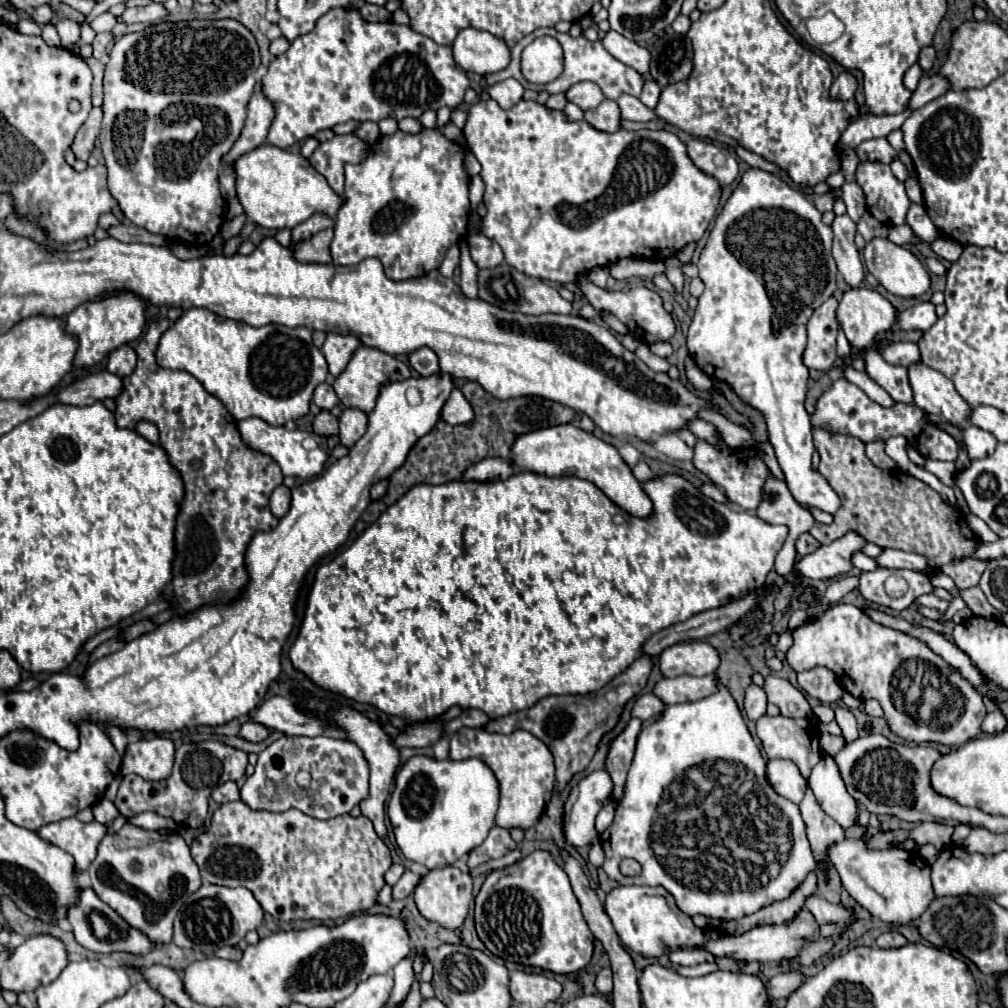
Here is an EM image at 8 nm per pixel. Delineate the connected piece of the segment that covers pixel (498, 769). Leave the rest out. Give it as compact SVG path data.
M463 727L451 735L451 759L465 759L477 755L495 773L501 789L501 801L495 823L503 829L529 829L537 823L555 787L555 765L549 747L529 731L515 729L509 735L489 733L485 729Z

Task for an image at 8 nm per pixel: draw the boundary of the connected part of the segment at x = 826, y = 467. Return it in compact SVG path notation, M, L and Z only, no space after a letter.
M813 429L815 449L821 455L819 473L829 479L839 493L841 507L835 513L831 525L815 523L809 533L821 543L833 543L849 531L863 535L867 541L879 547L893 547L927 557L929 573L941 571L949 575L959 589L971 589L979 585L979 579L987 567L987 561L975 559L975 551L981 539L971 531L963 513L947 505L935 489L927 483L903 475L899 469L879 469L865 455L865 445L851 435L833 435L821 429Z

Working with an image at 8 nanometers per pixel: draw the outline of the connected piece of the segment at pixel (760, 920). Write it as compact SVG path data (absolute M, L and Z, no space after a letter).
M811 871L805 881L783 901L775 901L767 907L761 907L759 911L755 911L753 915L747 915L743 919L737 921L725 921L721 925L721 931L725 935L743 935L755 927L763 927L763 925L785 925L791 923L797 913L805 907L805 901L815 895L817 891L817 875L815 871Z

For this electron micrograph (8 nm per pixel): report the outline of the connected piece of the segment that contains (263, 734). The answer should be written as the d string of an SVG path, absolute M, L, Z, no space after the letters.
M247 721L247 723L241 727L239 735L241 735L243 739L247 739L247 741L259 743L259 741L267 739L267 735L269 735L269 729L267 729L265 725L261 725L261 723L255 723L255 721Z

